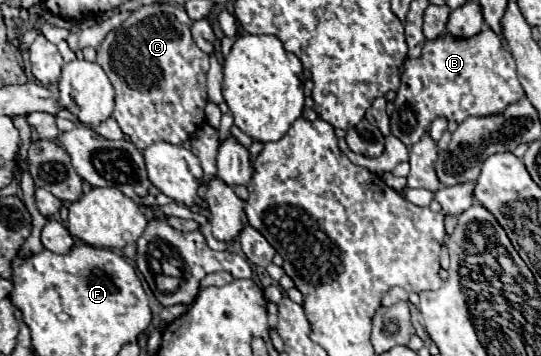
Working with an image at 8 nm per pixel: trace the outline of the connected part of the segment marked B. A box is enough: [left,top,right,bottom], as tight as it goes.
[391,26,525,146]

